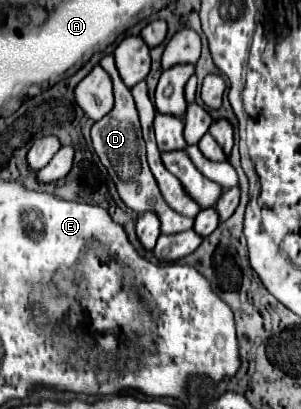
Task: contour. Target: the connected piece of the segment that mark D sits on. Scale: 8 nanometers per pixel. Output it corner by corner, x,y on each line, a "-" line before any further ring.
104,56
100,60
100,66
110,74
112,84
114,84
114,108
110,110
108,116
104,116
102,120
94,122
90,136
92,136
92,146
94,152
98,154
100,162
104,164
104,168
108,170
108,176
112,178
112,182
118,188
118,194
122,198
122,202
126,204
126,208
134,210
136,214
144,214
144,212
154,212
160,218
160,232
162,234
178,234
184,230
190,230
194,220
186,218
182,214
178,214
176,210
172,210
164,198
160,196
160,190
156,186
156,180
152,178
152,172
148,168
146,162
146,146
144,140
140,136
140,122
138,122
138,112
136,112
136,104
134,98
130,94
130,88
124,86
124,82
120,80
116,66
114,66
114,58
112,56

